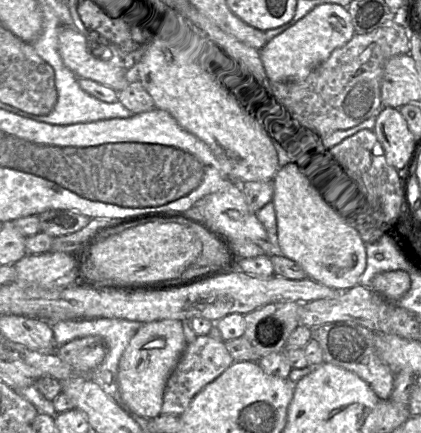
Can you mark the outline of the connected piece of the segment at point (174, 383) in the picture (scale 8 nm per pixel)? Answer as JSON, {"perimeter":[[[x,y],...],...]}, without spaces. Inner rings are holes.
{"perimeter":[[[208,335],[197,336],[194,341],[188,343],[177,366],[167,380],[161,414],[181,416],[195,395],[221,375],[233,362],[224,341],[217,341]]]}

